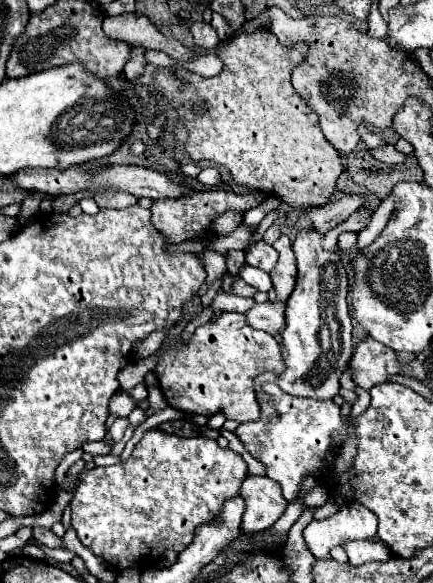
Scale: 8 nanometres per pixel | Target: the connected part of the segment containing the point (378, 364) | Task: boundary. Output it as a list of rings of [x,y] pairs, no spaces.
[[[369,337],[357,345],[349,365],[355,369],[353,381],[363,389],[371,389],[371,385],[383,383],[391,375],[399,373],[397,355]]]

